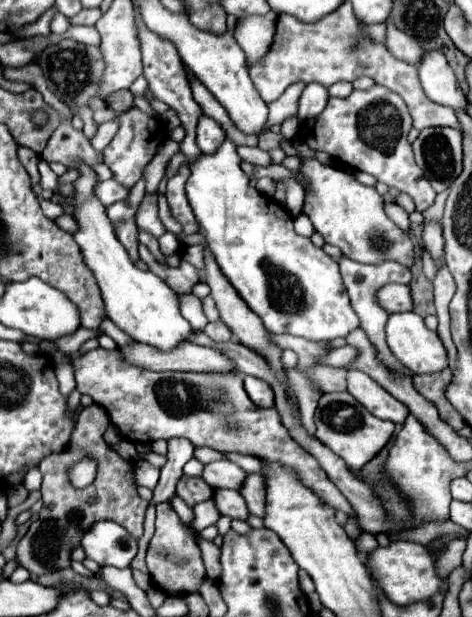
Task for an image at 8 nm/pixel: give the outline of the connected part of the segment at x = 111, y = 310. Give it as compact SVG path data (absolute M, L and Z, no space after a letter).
M80 164L76 166L80 170L80 178L74 182L76 188L76 198L72 198L74 204L74 214L78 222L78 232L74 234L78 246L82 248L84 262L86 266L94 272L96 282L102 290L104 306L106 306L106 316L120 328L124 330L132 340L154 346L162 352L174 350L176 346L184 344L192 336L192 326L182 318L180 314L180 304L176 292L162 282L158 276L152 272L142 272L138 270L124 246L120 246L112 224L108 222L108 216L104 214L104 206L98 202L94 194L96 186L96 174L92 166Z

